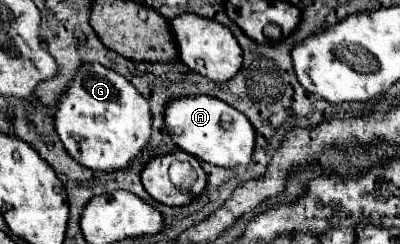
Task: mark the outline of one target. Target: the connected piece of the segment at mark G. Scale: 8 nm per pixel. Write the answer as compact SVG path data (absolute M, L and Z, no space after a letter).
M85 64L59 102L55 130L65 150L79 164L95 172L115 172L129 166L145 150L153 134L153 116L149 102L141 98L127 78L101 64Z

